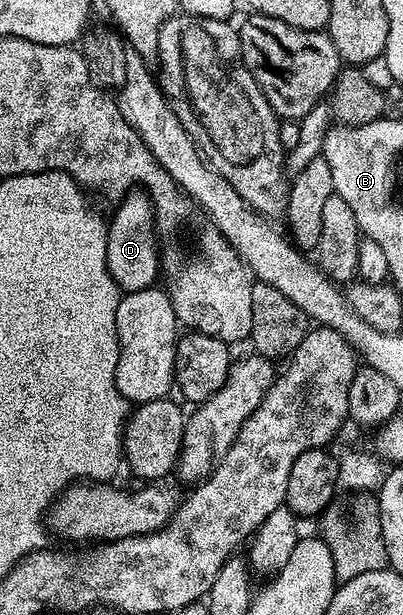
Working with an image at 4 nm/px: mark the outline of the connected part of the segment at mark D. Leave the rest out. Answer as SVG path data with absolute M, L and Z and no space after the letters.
M131 190L121 197L118 209L114 212L114 217L109 217L106 230L106 261L108 270L112 278L118 283L119 289L123 293L144 290L155 287L157 278L160 276L160 256L158 260L158 236L156 231L156 217L154 215L154 205L150 203L150 197L142 190Z

